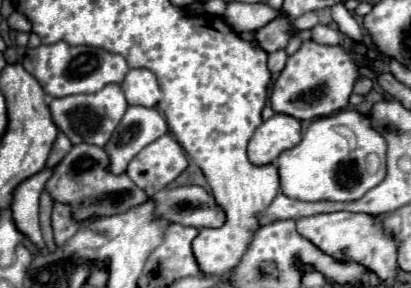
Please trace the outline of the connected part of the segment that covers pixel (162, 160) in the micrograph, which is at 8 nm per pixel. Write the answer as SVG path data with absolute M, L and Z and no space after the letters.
M169 136L157 138L143 148L127 166L127 176L149 196L163 190L187 168L187 158L181 146Z

